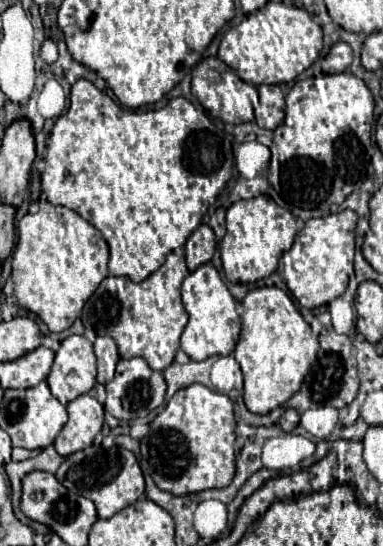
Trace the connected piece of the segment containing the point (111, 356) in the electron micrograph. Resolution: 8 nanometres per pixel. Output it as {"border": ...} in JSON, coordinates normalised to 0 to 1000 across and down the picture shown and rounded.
{"border":[[[253,615],[248,623],[248,652],[253,652],[253,700],[279,703],[300,689],[300,670],[311,663],[311,641],[295,619]]]}

